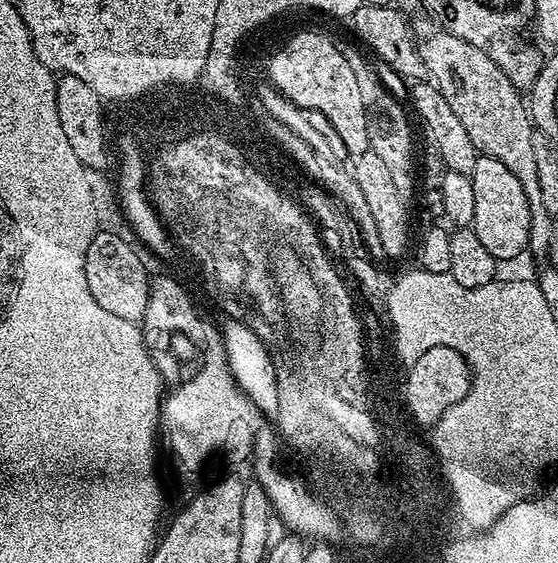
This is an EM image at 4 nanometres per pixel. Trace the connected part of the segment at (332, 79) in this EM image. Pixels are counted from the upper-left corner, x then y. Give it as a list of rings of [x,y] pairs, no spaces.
[[[303,29],[297,30],[295,34],[283,41],[285,41],[284,48],[274,52],[267,60],[267,82],[281,96],[284,94],[294,106],[305,107],[308,111],[317,111],[336,130],[336,135],[340,138],[341,145],[349,151],[349,156],[366,154],[370,145],[369,130],[366,129],[366,109],[362,107],[361,93],[353,70],[336,48],[335,42],[332,39],[328,40],[324,35],[319,35],[316,31],[303,31]]]

